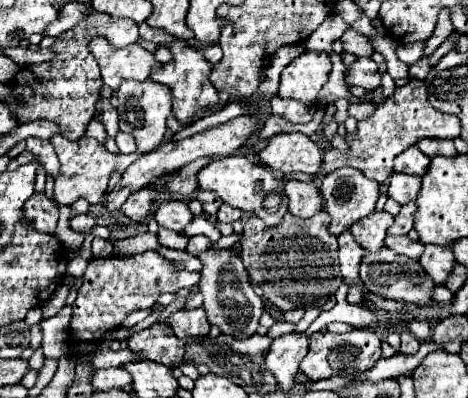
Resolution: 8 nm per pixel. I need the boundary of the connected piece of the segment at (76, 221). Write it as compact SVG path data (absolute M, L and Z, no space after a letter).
M73 215L73 217L69 219L69 225L71 225L71 229L75 229L75 231L85 231L85 233L89 233L89 229L95 227L97 223L95 223L95 219L89 217L89 215Z

